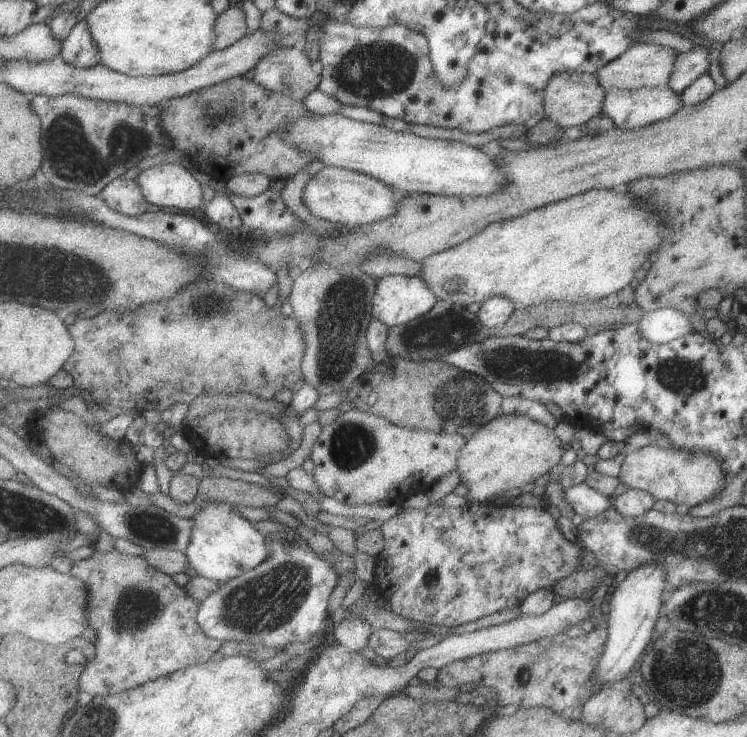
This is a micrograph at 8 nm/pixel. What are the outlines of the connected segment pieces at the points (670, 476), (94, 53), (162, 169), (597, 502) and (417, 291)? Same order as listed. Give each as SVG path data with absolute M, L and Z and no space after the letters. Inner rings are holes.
M643 446L628 452L623 458L617 477L623 486L648 492L655 501L669 501L689 507L714 499L729 482L713 454L689 452L673 447L662 449L658 446Z
M83 18L63 42L62 57L77 68L91 68L101 62L101 50L95 44L89 32L89 24Z
M162 163L144 169L137 181L151 205L179 210L199 210L204 207L201 182L179 164Z
M585 483L563 490L563 499L582 519L597 518L610 506L609 497L599 494Z
M387 275L378 281L372 313L393 328L427 314L437 302L437 294L424 278Z

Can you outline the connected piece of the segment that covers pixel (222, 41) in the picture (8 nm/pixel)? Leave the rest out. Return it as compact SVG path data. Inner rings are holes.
M241 6L229 7L220 14L217 20L217 42L216 50L225 50L232 44L245 38L247 34L247 22L245 22L245 12Z

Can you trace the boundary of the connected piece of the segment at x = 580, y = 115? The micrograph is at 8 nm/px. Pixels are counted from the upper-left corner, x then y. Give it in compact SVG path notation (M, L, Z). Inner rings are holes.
M569 72L553 74L543 92L544 116L561 128L581 127L587 120L601 113L605 92L597 84L595 74Z

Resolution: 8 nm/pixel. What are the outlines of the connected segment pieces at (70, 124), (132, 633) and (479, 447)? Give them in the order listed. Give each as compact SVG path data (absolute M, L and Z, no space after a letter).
M63 94L55 97L34 95L32 106L43 122L41 144L45 166L41 166L41 170L57 188L89 196L102 194L109 184L123 177L140 160L175 147L173 138L164 132L158 105L135 105L101 101L81 94Z
M114 549L94 550L89 558L73 562L69 572L89 586L91 595L88 617L90 626L98 634L95 642L97 656L95 660L86 664L80 678L80 688L93 698L124 693L144 685L145 682L153 682L161 676L208 663L209 658L223 646L223 641L211 638L197 622L202 602L195 600L186 587L175 584L171 576L149 564L144 557L121 553Z
M501 414L489 422L488 425L482 426L473 436L468 438L465 448L461 450L459 462L459 474L463 476L463 483L469 490L470 497L468 503L473 502L490 502L493 496L507 492L507 490L515 490L515 488L523 488L529 483L537 480L537 474L545 474L551 466L559 463L559 458L564 452L559 448L559 440L553 434L553 428L545 426L544 423L535 422L533 418L525 416L525 414Z

